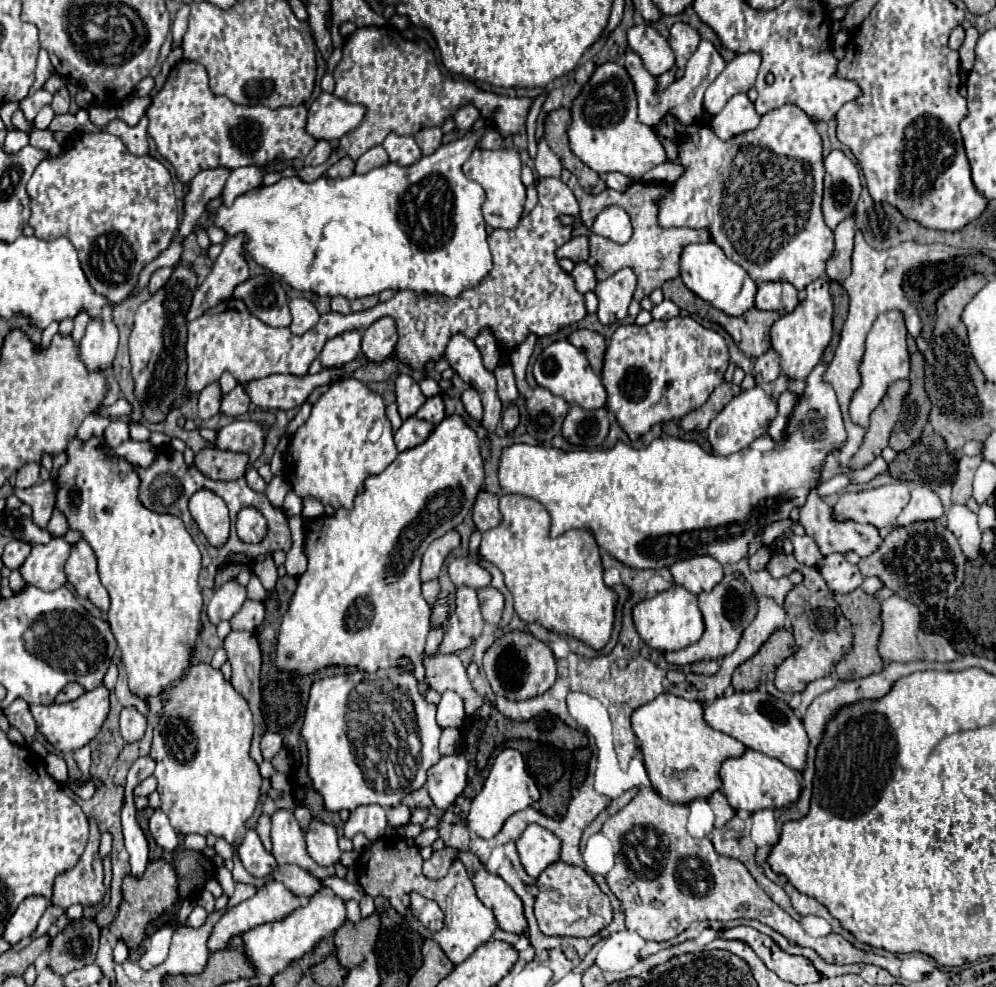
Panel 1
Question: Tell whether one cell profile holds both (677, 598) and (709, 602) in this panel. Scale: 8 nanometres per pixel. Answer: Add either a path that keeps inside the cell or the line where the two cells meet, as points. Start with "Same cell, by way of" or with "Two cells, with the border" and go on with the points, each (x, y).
Two cells, with the border (665, 653), (684, 650), (684, 648), (698, 642), (704, 635), (705, 624), (701, 608), (698, 606), (697, 595)

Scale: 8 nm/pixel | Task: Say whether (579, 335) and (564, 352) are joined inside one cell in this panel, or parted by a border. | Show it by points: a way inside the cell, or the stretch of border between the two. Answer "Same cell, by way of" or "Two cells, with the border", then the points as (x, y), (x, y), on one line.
Two cells, with the border (568, 339), (576, 348), (584, 352), (594, 374), (601, 376)

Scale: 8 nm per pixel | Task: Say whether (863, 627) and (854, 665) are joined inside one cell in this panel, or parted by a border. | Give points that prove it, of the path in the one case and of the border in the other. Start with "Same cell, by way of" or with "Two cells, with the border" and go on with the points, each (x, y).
Same cell, by way of (864, 647)

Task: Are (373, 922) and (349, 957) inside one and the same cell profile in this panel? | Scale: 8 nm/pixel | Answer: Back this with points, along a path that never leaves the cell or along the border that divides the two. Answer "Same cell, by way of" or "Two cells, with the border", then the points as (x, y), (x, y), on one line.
Same cell, by way of (359, 940)

